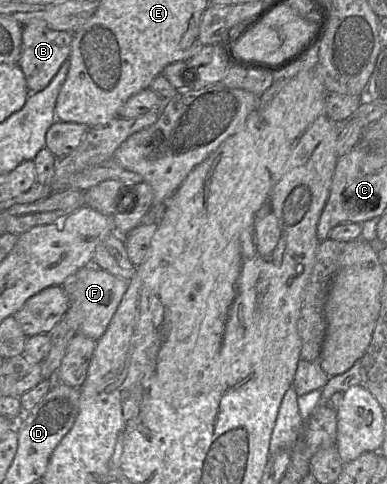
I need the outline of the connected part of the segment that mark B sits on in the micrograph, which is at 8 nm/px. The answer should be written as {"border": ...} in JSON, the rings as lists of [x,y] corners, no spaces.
{"border":[[[31,20],[23,26],[22,51],[18,65],[22,69],[31,93],[37,93],[48,86],[61,65],[69,59],[72,33],[50,29],[45,21]]]}

